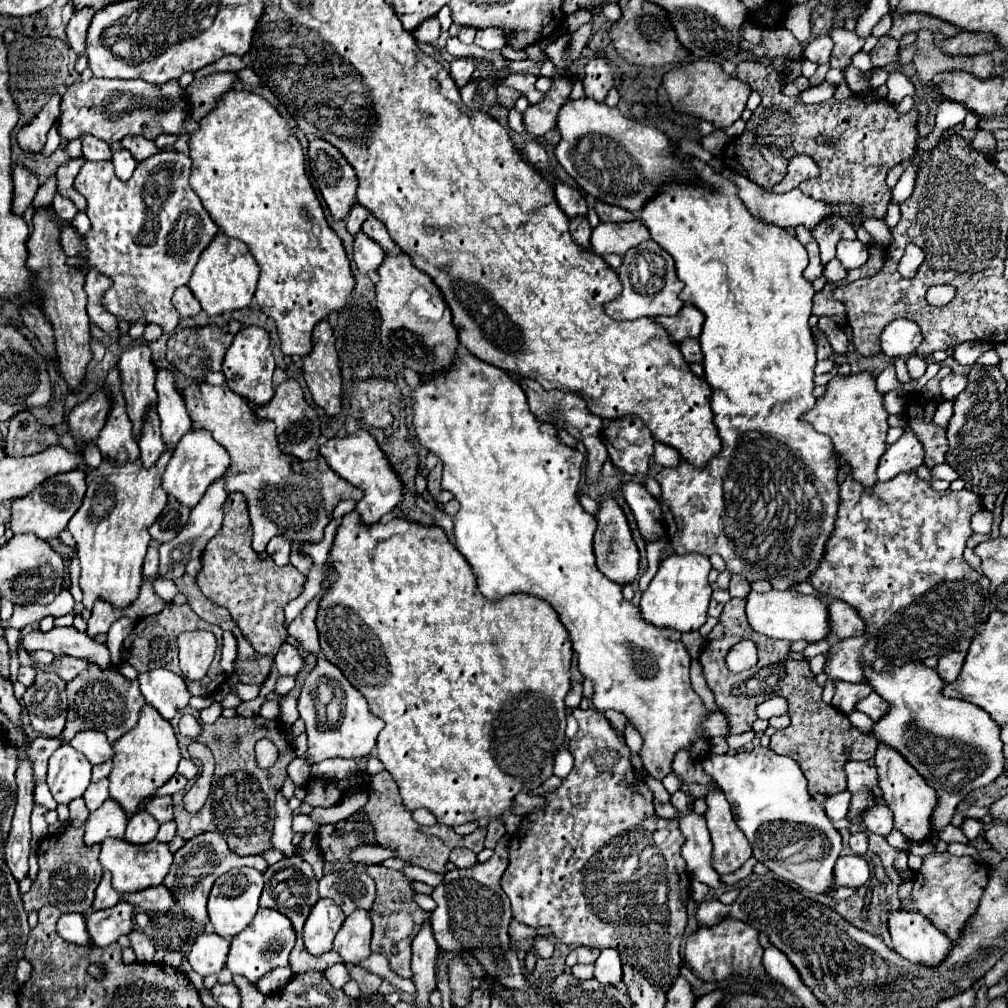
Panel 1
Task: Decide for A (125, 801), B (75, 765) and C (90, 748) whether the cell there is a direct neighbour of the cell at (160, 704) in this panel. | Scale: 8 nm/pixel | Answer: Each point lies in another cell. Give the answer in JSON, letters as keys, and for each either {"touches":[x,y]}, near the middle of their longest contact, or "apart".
{"A":{"touches":[157,712]},"B":"apart","C":"apart"}

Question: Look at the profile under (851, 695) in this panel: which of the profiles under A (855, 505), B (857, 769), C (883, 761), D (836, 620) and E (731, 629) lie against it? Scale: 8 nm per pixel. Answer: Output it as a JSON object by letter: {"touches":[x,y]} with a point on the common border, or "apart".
{"A":{"touches":[849,681]},"B":"apart","C":"apart","D":"apart","E":{"touches":[838,709]}}

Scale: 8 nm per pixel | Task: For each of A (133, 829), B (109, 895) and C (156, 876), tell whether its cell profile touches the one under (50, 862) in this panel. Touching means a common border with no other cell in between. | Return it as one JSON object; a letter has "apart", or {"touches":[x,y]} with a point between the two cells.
{"A":"apart","B":{"touches":[95,889]},"C":{"touches":[98,858]}}

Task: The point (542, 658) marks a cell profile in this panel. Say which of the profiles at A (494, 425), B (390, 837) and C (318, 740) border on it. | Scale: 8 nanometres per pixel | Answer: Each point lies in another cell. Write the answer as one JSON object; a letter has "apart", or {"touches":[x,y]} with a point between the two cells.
{"A":{"touches":[512,593]},"B":{"touches":[398,789]},"C":{"touches":[361,693]}}

